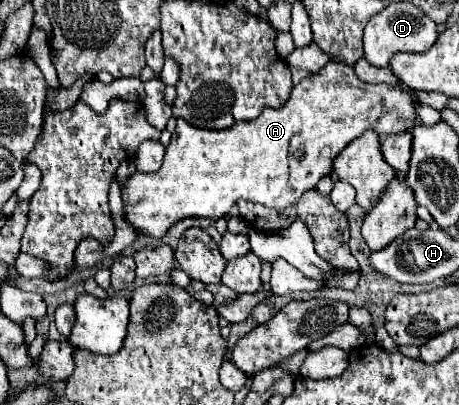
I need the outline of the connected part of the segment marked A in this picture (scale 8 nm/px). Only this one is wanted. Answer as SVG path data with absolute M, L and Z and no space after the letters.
M328 63L320 73L304 77L290 95L290 101L282 109L264 109L260 117L252 121L240 121L238 125L222 131L206 131L192 127L178 119L176 133L166 147L164 163L156 173L136 171L122 189L122 199L128 211L128 223L142 235L160 239L170 225L186 217L218 219L224 217L238 199L262 203L274 209L286 209L294 205L306 191L314 189L318 181L332 173L332 161L338 153L366 129L376 131L380 137L410 131L416 125L418 113L414 105L418 99L400 87L386 83L372 85L356 77L354 69L346 63Z

